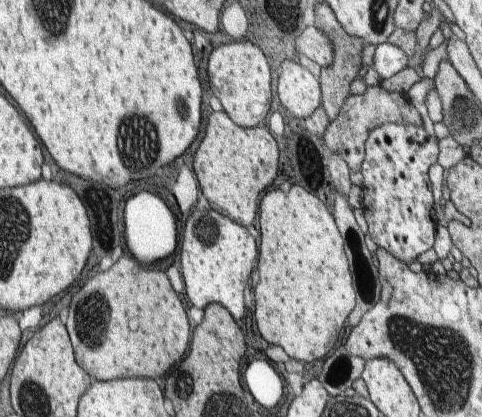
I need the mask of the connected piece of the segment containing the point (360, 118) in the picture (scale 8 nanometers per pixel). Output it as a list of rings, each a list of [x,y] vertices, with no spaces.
[[[368,85],[368,90],[361,95],[352,95],[344,101],[338,116],[330,121],[324,132],[324,146],[333,153],[339,154],[350,168],[350,174],[360,172],[365,157],[365,142],[374,128],[383,124],[409,124],[426,127],[420,112],[408,100],[405,93],[387,91],[379,85]]]

